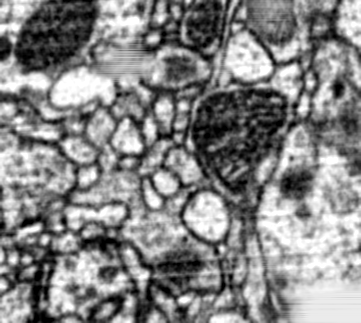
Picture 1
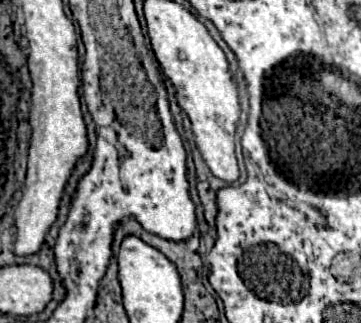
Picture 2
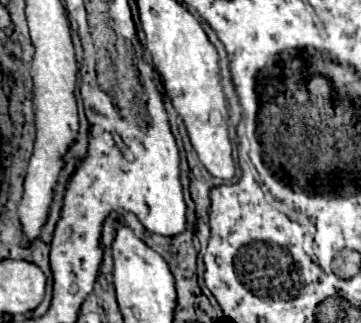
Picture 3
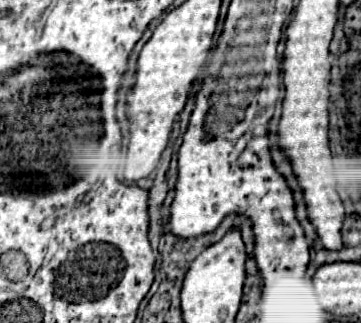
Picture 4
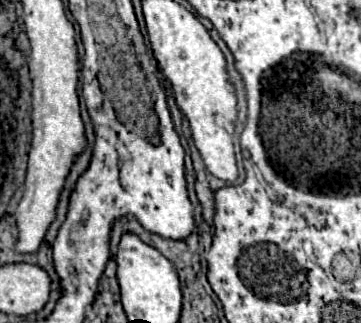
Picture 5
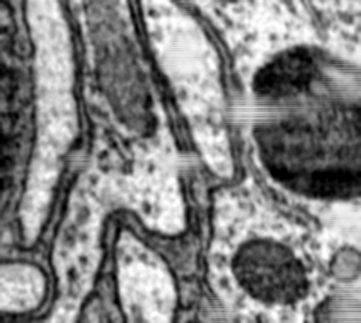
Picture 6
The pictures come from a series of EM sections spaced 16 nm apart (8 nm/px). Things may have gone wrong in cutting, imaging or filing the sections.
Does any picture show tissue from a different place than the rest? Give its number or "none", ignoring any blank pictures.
1

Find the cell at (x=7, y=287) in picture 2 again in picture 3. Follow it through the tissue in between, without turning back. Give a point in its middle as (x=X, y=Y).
(x=13, y=287)

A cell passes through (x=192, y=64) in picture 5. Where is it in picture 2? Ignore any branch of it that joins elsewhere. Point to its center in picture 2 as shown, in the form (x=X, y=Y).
(x=193, y=61)

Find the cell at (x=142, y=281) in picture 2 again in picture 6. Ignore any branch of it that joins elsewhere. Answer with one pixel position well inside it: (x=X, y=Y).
(x=146, y=289)

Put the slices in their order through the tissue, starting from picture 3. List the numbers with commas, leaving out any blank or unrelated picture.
3, 6, 4, 5, 2

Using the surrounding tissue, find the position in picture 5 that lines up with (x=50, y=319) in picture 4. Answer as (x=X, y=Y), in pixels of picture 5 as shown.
(x=310, y=319)

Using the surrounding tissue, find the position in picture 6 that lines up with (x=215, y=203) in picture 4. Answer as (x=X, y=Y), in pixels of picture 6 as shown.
(x=145, y=203)

